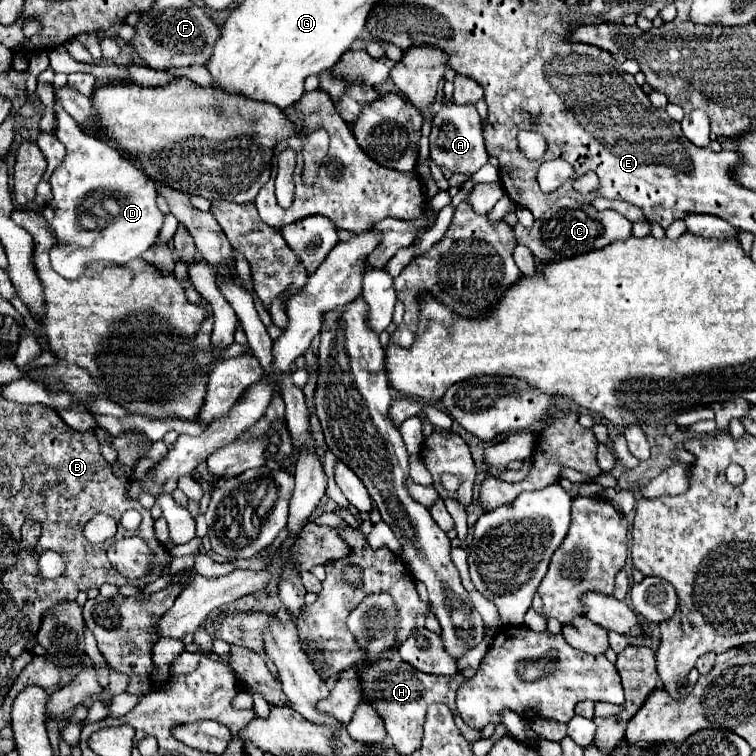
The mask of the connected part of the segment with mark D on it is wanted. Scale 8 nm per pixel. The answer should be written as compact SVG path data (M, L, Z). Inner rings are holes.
M58 100L54 102L54 112L58 116L56 138L66 146L66 156L50 176L50 186L54 196L52 200L54 218L50 226L58 238L58 244L50 250L50 260L52 260L52 268L60 276L68 280L76 280L80 278L80 274L84 274L84 268L90 260L106 260L124 266L132 258L142 256L156 242L164 222L164 214L158 210L156 204L156 196L158 196L156 186L142 170L138 170L132 162L120 156L106 142L100 142L94 136L86 136L70 118L70 114L60 106Z

